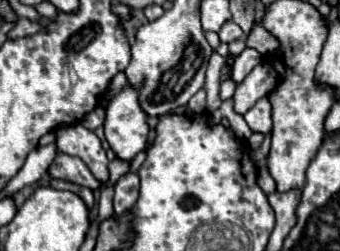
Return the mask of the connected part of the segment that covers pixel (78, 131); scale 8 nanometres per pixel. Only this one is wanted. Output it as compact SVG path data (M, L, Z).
M82 124L62 126L56 130L56 136L58 136L56 140L58 152L82 158L90 168L90 172L94 174L94 178L100 182L100 188L104 188L104 184L110 178L110 172L108 172L108 158L106 152L102 150L98 136L92 130L84 128Z

